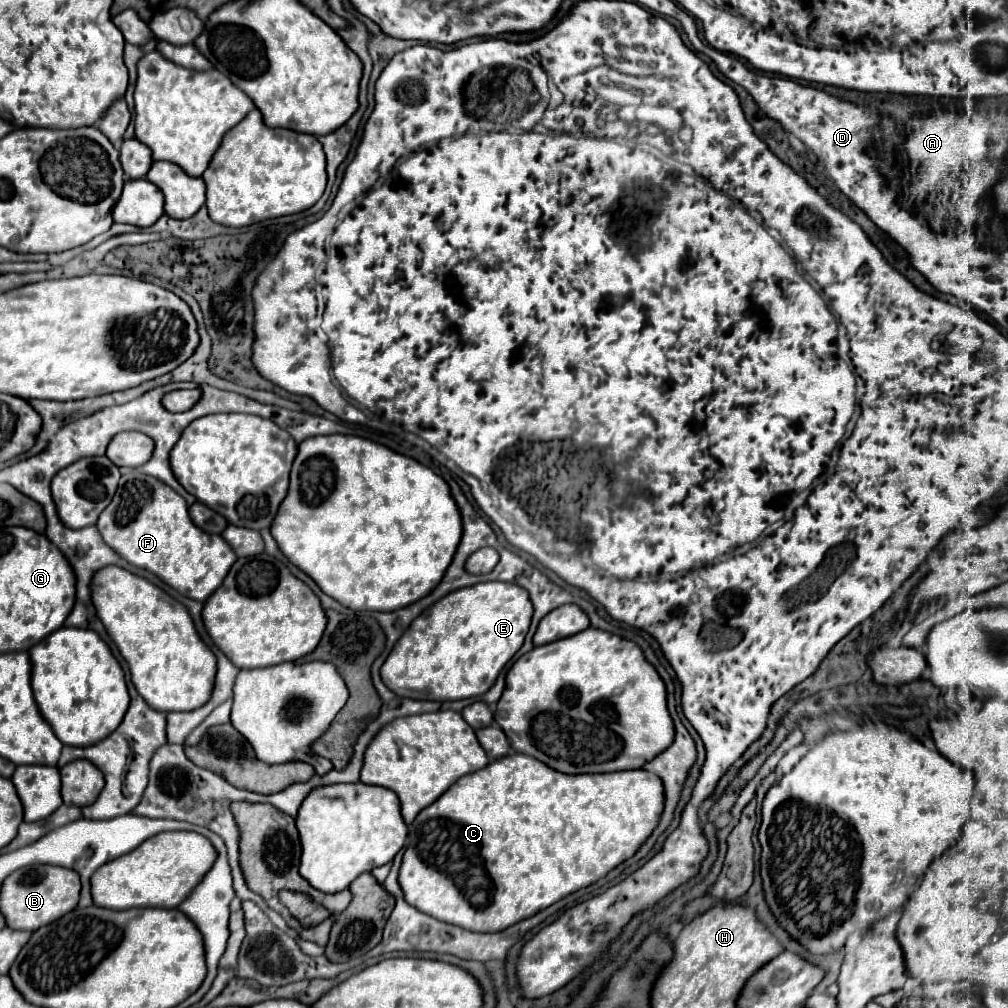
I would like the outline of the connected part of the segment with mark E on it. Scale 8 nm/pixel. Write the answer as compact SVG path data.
M491 581L451 591L399 637L381 665L381 679L395 695L409 699L455 701L483 695L523 645L531 615L531 601L519 585Z

